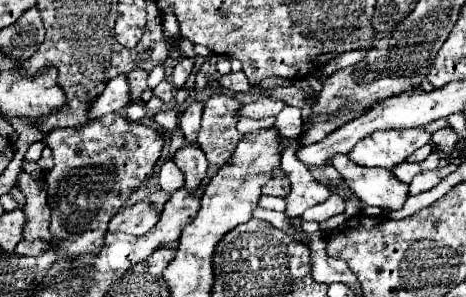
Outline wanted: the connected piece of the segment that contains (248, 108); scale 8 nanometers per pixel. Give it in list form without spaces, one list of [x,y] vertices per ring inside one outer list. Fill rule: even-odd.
[[[260,97],[252,103],[246,103],[240,109],[240,115],[244,117],[252,117],[252,119],[264,119],[264,117],[276,117],[282,109],[286,107],[284,101],[272,99],[272,97]]]

